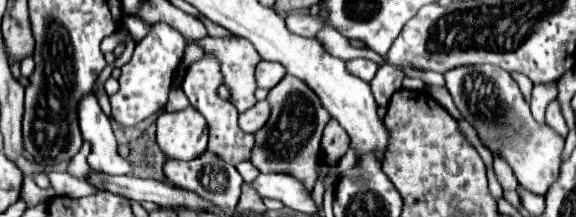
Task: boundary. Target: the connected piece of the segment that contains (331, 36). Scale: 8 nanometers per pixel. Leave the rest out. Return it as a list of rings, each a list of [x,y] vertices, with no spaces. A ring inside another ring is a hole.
[[[324,26],[324,30],[320,30],[320,34],[316,34],[316,40],[322,42],[324,50],[328,50],[328,54],[340,58],[340,60],[352,60],[352,58],[370,58],[376,60],[380,66],[384,64],[384,58],[368,48],[354,48],[350,46],[350,42],[338,32],[332,30],[332,26]]]

